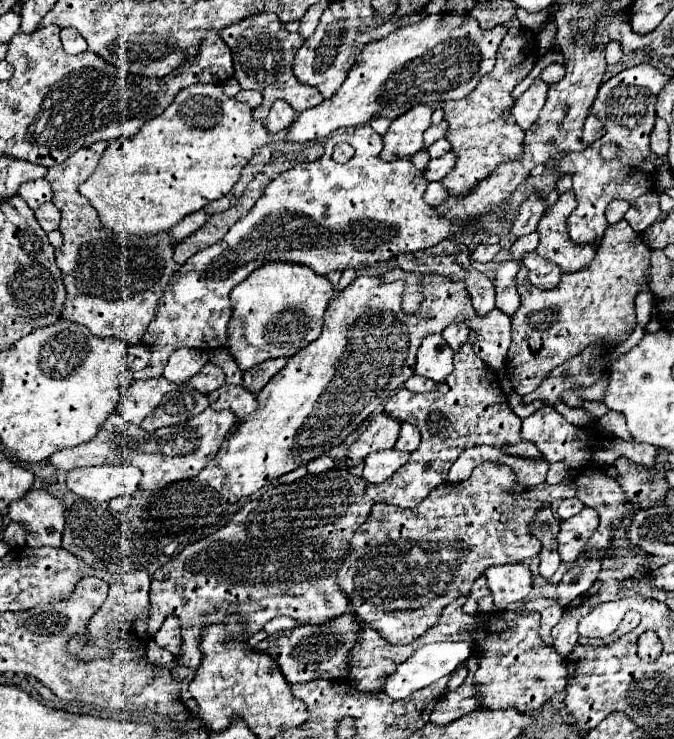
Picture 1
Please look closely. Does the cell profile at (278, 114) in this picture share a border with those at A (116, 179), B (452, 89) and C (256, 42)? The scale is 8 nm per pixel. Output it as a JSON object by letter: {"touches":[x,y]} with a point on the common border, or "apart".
{"A":{"touches":[267,128]},"B":{"touches":[293,121]},"C":{"touches":[283,100]}}

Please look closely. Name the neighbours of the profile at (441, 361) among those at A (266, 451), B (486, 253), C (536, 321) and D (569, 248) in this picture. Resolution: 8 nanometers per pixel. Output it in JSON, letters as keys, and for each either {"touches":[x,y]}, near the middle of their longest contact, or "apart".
{"A":{"touches":[419,347]},"B":"apart","C":"apart","D":"apart"}

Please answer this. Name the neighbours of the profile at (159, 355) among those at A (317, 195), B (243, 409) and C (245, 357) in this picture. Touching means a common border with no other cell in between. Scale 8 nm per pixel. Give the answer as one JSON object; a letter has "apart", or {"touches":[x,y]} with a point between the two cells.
{"A":{"touches":[163,345]},"B":"apart","C":"apart"}

